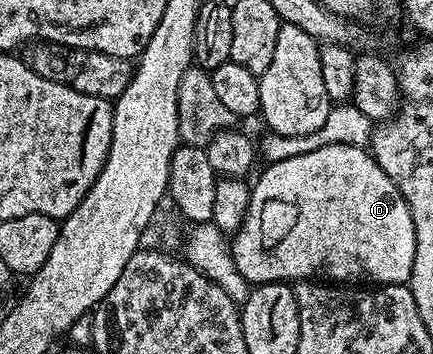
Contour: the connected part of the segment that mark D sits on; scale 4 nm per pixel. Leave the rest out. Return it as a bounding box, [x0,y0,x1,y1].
[229,144,416,284]

